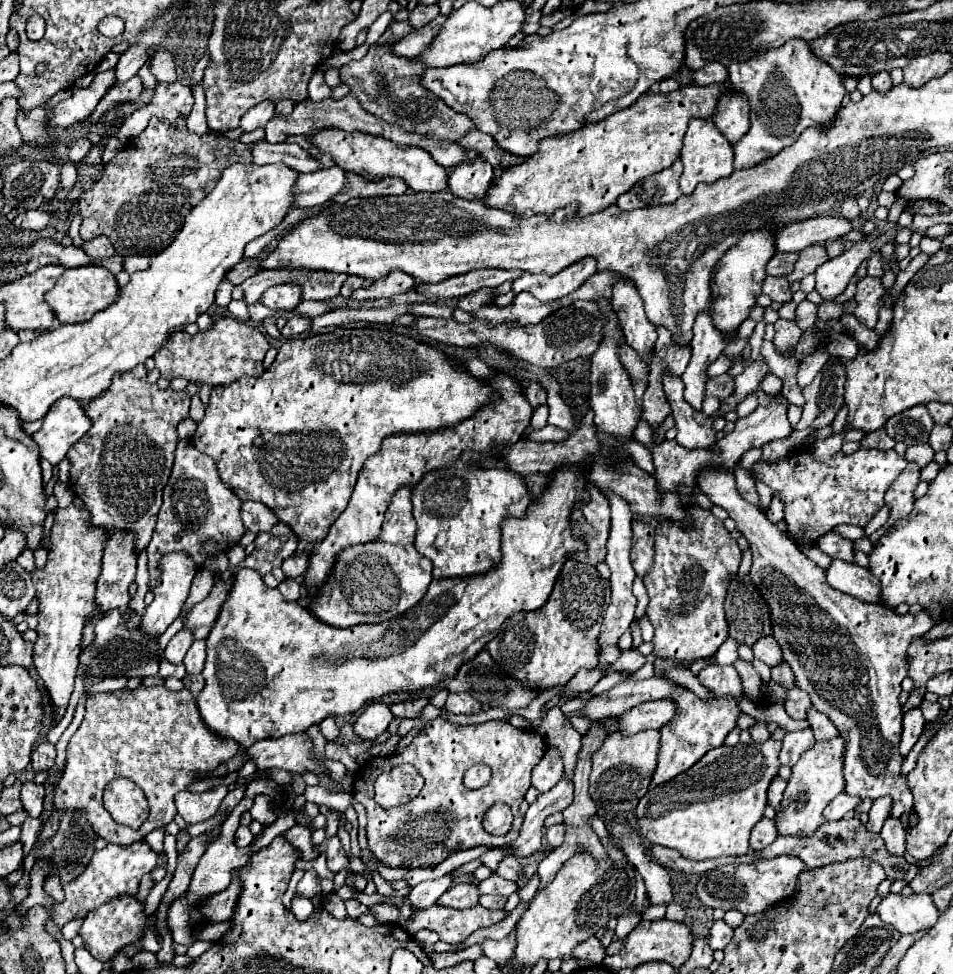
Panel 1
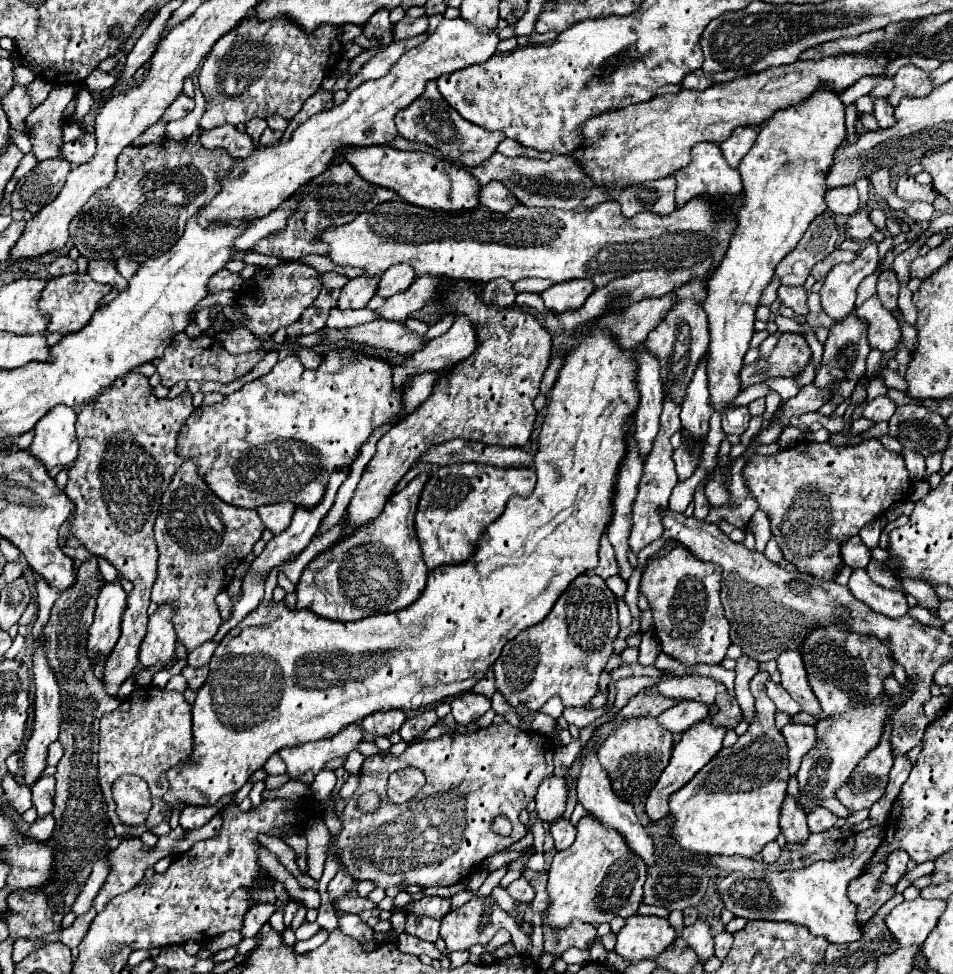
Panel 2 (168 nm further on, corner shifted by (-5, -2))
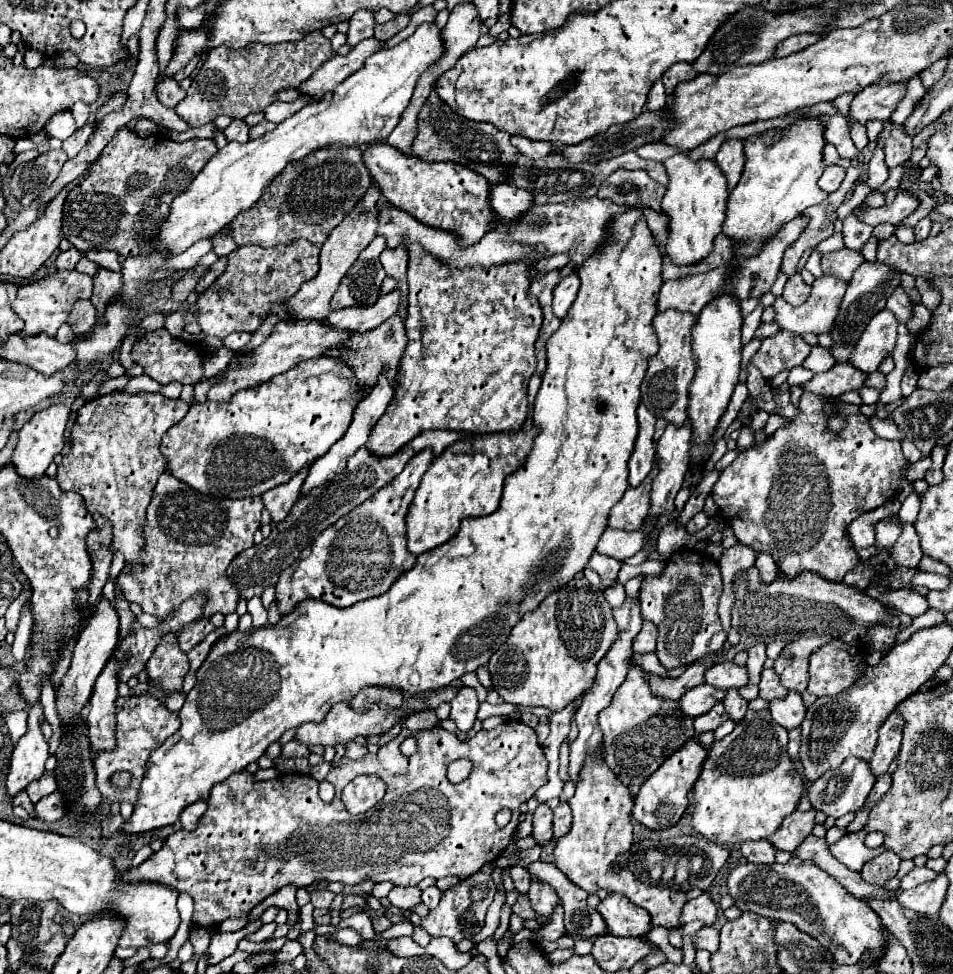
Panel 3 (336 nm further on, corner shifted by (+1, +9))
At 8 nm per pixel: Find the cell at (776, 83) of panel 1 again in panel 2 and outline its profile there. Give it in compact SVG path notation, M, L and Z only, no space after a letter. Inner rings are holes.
M819 88L805 100L795 106L777 110L763 126L759 128L759 136L753 148L743 156L739 164L739 174L743 178L743 206L737 212L739 226L731 238L729 250L719 264L719 268L709 276L707 284L707 300L705 310L709 316L709 360L707 360L707 376L709 376L709 394L715 410L723 410L727 402L731 402L739 394L739 370L743 368L743 356L749 350L749 342L753 336L755 310L759 306L759 298L769 286L775 266L797 246L809 224L815 216L819 216L825 206L825 174L831 166L831 156L835 148L845 138L845 106L837 92L831 88Z

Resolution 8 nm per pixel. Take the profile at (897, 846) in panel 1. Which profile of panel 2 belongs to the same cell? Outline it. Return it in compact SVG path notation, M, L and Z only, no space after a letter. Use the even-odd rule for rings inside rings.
M893 850L887 858L887 872L883 874L883 882L895 886L901 876L905 874L907 870L907 862L909 862L909 854L903 852L903 850Z

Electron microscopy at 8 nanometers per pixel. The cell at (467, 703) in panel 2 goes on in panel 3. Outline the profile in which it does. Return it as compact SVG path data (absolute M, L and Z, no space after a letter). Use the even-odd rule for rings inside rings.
M471 687L461 689L461 693L457 693L455 701L451 703L451 719L455 721L459 731L473 729L473 723L477 719L477 709L479 709L479 701L477 701L475 689Z

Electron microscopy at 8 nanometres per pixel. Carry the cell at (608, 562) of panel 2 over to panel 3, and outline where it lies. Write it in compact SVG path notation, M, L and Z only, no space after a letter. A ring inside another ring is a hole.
M593 553L593 557L589 559L589 565L591 565L591 569L595 569L599 573L603 587L611 587L617 583L617 573L621 569L621 561L607 557L607 555Z

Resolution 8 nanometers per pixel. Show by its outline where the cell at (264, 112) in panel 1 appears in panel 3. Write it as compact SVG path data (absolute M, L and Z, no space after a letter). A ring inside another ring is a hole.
M233 121L225 129L225 137L227 137L227 141L237 141L237 143L249 141L249 127L247 127L247 123L245 121Z

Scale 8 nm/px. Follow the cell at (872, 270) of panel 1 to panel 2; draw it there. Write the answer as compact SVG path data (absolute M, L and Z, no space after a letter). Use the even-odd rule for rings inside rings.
M881 270L879 282L877 282L877 296L881 298L881 304L893 312L897 308L897 296L899 296L899 284L893 270Z

